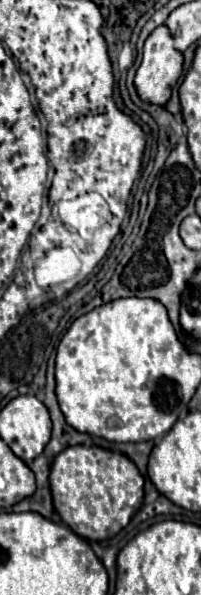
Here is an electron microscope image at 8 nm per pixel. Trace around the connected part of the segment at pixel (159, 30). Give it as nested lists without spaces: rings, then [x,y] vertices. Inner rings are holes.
[[[156,27],[144,43],[142,63],[134,77],[140,99],[164,107],[172,95],[172,87],[182,75],[182,63],[184,57],[172,47],[168,27]]]

